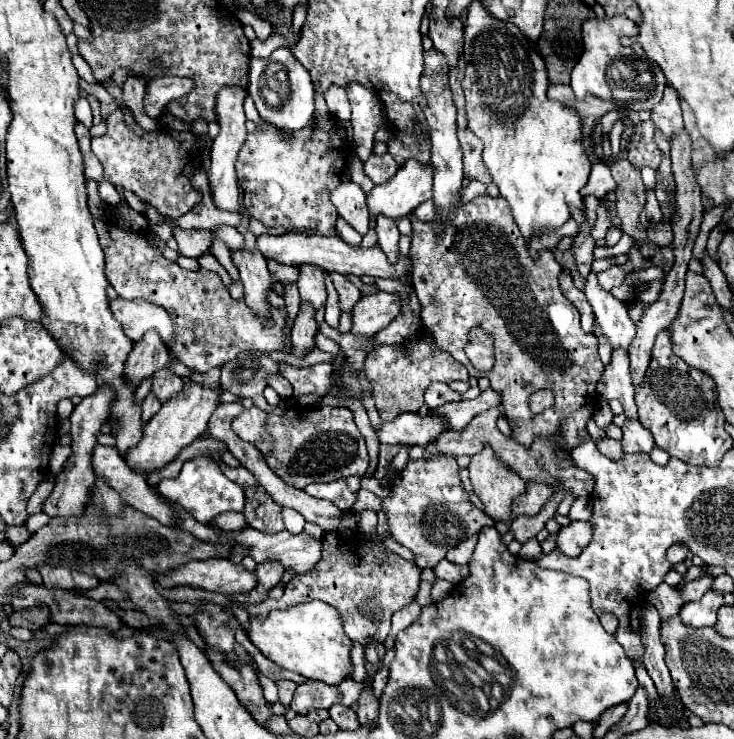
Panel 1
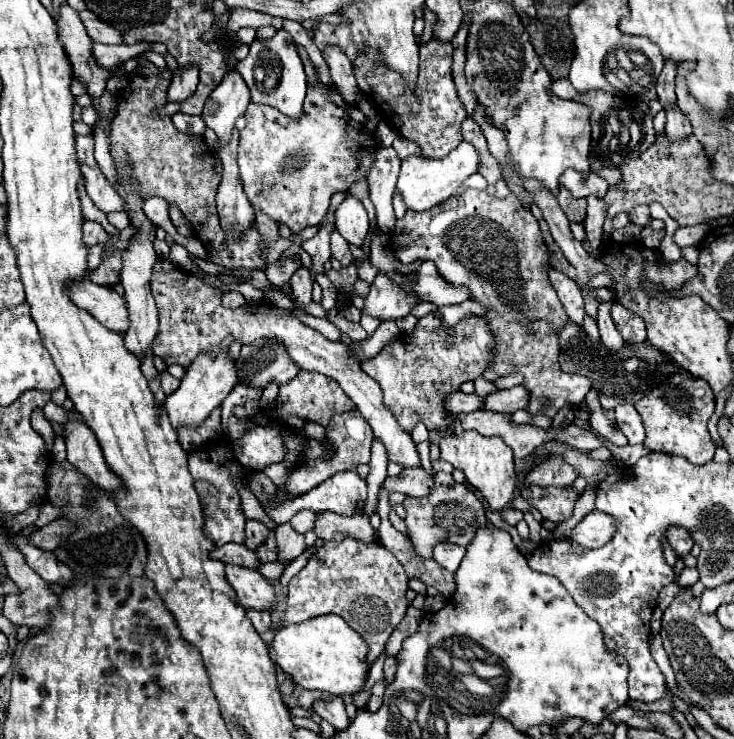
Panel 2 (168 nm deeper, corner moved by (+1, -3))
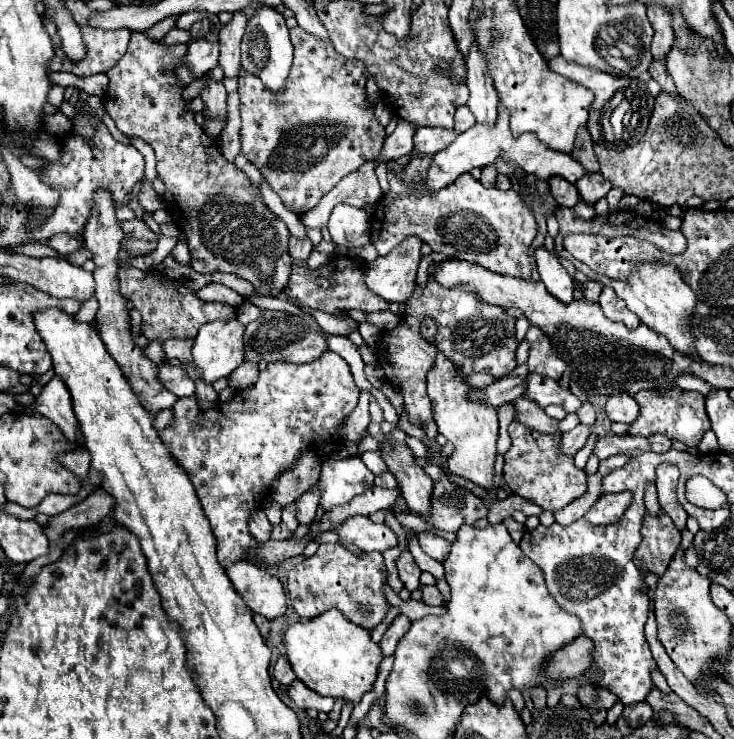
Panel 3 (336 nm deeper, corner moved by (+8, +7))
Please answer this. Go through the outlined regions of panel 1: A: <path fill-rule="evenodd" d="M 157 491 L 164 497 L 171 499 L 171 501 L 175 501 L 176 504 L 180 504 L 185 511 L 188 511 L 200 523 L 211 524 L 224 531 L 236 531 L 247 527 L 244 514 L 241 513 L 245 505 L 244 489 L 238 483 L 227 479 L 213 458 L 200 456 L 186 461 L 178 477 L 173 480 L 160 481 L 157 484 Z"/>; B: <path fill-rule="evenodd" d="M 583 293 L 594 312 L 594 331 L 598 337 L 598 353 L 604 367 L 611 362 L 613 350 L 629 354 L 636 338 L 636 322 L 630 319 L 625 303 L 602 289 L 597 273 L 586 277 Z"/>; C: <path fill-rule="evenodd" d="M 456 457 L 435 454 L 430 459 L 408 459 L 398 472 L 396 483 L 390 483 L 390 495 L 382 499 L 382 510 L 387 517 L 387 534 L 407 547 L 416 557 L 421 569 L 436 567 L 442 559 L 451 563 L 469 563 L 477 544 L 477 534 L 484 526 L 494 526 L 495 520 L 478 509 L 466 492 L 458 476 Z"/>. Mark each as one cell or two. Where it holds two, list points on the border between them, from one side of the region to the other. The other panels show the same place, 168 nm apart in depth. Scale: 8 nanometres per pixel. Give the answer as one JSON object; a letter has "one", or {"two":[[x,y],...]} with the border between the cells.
{"A":{"two":[[240,512],[225,511],[216,515],[209,523]]},"B":{"two":[[595,319],[599,332],[614,349]]},"C":{"two":[[476,535],[474,534],[462,540],[445,555],[445,558]]}}

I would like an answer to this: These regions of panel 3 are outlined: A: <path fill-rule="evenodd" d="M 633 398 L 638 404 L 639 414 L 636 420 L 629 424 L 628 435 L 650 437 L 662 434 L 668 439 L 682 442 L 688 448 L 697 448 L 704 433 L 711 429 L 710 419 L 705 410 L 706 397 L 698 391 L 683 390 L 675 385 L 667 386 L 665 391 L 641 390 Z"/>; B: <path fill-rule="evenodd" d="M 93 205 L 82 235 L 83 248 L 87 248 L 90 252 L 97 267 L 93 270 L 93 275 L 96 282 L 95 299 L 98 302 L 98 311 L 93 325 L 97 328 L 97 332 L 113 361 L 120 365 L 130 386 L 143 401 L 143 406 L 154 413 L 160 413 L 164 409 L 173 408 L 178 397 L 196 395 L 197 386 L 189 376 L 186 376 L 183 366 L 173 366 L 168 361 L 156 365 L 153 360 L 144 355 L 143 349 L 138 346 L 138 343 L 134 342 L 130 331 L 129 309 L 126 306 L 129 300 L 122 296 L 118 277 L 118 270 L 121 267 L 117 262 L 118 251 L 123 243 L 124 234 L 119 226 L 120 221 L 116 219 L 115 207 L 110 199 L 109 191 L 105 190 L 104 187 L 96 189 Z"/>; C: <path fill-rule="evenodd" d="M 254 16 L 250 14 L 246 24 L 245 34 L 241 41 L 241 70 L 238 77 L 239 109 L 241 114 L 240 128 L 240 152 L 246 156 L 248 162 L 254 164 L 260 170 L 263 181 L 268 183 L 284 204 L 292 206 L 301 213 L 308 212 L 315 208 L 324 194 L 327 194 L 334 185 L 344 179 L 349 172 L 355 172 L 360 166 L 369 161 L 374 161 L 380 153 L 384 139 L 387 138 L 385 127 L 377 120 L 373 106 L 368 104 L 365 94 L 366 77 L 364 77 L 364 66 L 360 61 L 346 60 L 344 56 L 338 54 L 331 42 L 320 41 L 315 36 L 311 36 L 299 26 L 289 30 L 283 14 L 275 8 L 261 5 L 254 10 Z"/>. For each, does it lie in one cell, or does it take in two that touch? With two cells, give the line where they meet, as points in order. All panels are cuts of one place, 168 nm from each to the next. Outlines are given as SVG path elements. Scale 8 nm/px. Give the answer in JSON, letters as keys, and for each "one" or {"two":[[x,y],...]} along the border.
{"A":"one","B":{"two":[[159,365],[157,379],[169,391],[173,391],[179,396]]},"C":{"two":[[289,30],[292,61],[288,77],[280,91],[268,89],[250,71],[241,69]]}}

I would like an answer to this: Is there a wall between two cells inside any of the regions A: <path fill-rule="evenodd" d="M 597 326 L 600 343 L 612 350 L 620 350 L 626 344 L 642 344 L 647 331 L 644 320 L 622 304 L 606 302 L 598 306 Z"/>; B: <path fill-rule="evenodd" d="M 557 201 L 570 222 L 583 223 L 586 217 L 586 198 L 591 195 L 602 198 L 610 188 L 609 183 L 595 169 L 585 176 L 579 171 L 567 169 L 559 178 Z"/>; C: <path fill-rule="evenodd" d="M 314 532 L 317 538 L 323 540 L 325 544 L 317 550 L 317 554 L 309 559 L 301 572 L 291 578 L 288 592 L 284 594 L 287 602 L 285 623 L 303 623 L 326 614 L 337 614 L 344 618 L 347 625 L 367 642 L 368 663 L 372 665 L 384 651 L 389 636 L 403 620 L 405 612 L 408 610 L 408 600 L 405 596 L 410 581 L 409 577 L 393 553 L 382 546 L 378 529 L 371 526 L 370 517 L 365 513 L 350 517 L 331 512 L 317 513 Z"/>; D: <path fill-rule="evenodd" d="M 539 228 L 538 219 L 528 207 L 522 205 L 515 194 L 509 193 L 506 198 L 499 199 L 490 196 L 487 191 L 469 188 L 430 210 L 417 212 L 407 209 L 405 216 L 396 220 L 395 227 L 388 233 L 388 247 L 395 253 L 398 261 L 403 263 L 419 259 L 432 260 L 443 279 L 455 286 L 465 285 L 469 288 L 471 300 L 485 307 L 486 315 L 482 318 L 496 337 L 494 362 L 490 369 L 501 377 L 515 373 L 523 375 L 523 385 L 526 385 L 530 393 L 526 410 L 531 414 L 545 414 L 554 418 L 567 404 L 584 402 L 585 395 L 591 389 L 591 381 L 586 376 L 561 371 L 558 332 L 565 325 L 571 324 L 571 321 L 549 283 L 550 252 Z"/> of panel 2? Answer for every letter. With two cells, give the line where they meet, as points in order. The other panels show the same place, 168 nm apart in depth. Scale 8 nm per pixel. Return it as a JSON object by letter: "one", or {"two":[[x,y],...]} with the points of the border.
{"A":{"two":[[613,303],[609,315],[612,323],[626,342]]},"B":{"two":[[560,185],[574,197],[585,199]]},"C":{"two":[[324,541],[340,541],[349,536],[366,544],[371,542],[379,543]]},"D":"one"}

